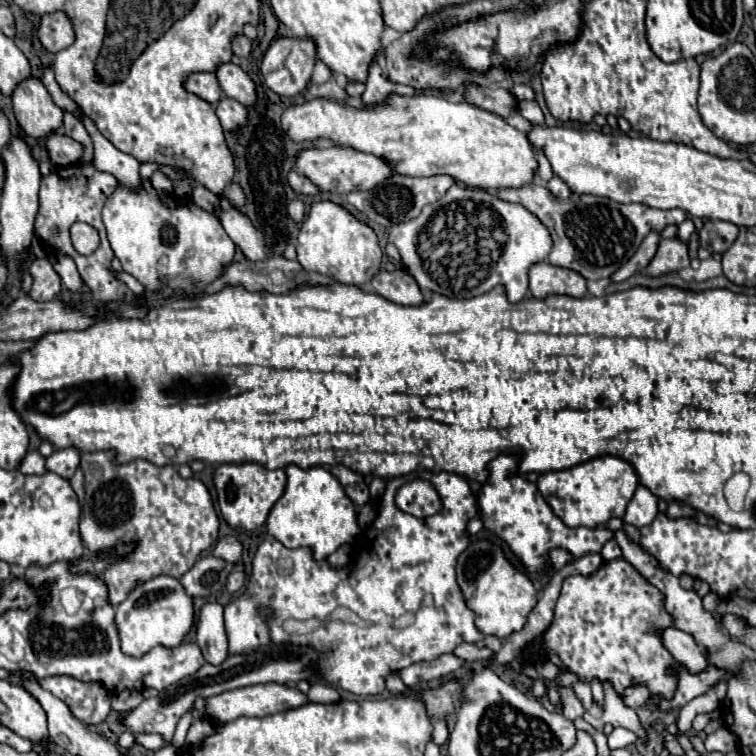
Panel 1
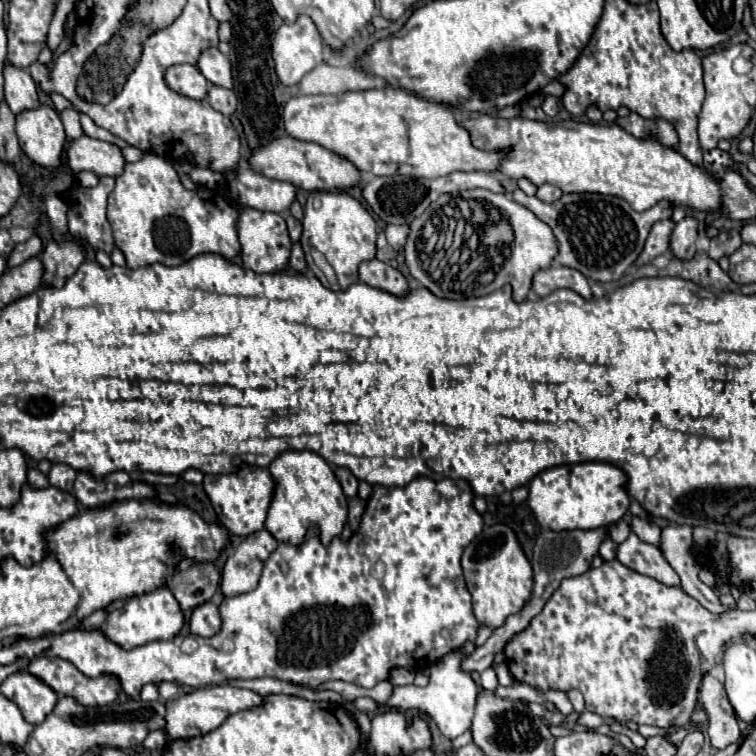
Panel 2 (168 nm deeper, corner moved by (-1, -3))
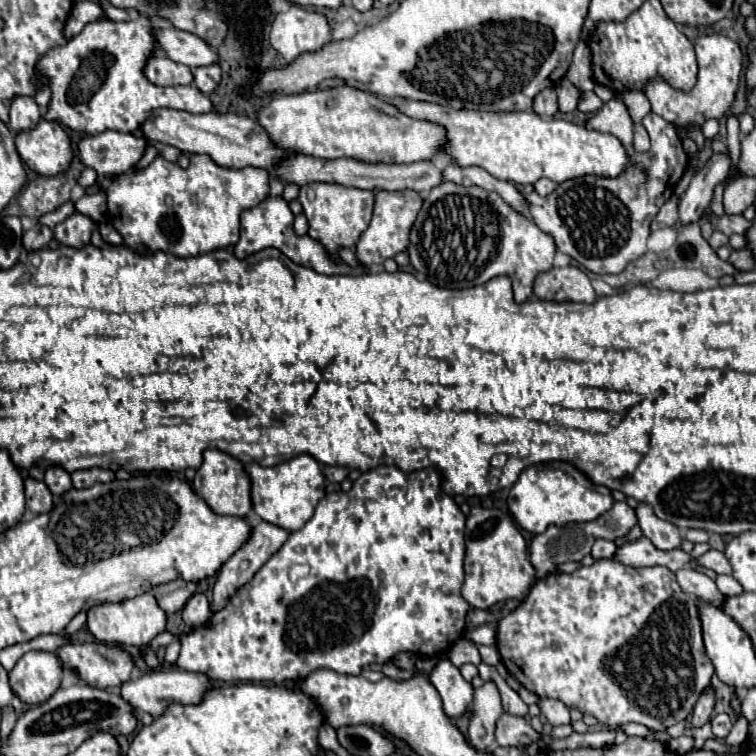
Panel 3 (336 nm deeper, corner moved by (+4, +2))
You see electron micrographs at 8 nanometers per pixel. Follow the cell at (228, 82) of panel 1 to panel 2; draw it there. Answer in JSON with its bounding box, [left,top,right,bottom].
[195,48,233,88]

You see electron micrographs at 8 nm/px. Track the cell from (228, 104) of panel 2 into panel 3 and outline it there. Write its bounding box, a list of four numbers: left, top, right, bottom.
[194,65,222,95]

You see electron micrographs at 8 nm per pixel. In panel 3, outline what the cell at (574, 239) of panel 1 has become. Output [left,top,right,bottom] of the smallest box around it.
[522,99,688,275]

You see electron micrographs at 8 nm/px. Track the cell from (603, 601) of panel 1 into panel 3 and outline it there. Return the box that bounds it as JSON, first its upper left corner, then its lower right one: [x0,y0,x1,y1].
[496,559,714,729]

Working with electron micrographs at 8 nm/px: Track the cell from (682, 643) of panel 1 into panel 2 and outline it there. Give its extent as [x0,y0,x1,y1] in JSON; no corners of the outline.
[699,674,741,750]

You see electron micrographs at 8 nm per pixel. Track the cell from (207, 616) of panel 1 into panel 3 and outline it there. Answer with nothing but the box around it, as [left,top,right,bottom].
[182,593,212,627]

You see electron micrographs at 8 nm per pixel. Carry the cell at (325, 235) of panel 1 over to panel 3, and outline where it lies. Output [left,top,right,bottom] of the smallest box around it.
[300,183,374,263]

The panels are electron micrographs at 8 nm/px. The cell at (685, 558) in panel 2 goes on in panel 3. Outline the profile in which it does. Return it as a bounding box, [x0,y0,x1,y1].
[636,503,682,551]

